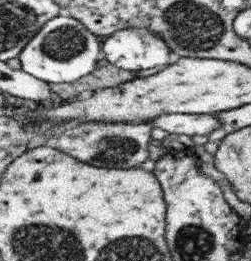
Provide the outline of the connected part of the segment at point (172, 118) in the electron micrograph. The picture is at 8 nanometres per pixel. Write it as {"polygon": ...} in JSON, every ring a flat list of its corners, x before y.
{"polygon":[[170,113,161,114,148,121,153,127,164,129,170,134,209,135,211,131,222,127,220,119,214,114]]}

